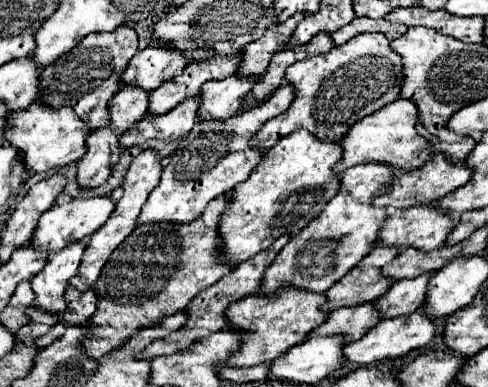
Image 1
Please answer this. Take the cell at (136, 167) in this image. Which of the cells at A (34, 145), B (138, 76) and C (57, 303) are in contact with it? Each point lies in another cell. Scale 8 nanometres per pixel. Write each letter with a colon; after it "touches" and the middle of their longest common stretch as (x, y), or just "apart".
A: apart
B: apart
C: touches (79, 263)

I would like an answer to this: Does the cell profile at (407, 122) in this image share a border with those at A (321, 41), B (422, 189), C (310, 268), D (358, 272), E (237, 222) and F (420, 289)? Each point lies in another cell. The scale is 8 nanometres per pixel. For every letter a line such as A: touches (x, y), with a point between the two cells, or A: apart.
A: apart
B: touches (415, 168)
C: touches (369, 161)
D: apart
E: touches (339, 161)
F: apart

